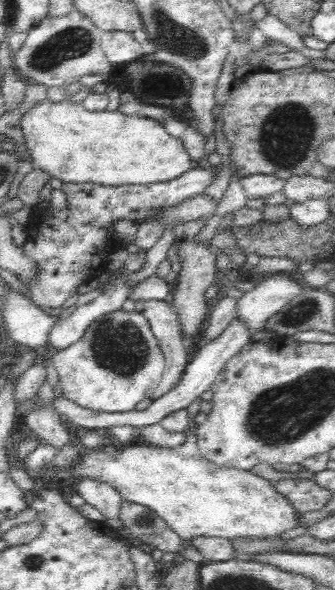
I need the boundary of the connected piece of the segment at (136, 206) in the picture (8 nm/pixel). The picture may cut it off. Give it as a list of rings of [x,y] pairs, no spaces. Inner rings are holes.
[[[197,168],[185,172],[183,176],[169,182],[147,184],[147,185],[124,185],[119,187],[107,187],[101,184],[85,183],[84,185],[73,185],[64,183],[62,191],[67,195],[67,212],[57,212],[53,218],[47,218],[34,209],[31,219],[27,224],[28,239],[22,246],[23,252],[32,258],[38,266],[38,277],[35,284],[31,286],[31,297],[35,305],[59,308],[65,304],[68,298],[77,295],[77,288],[82,284],[97,279],[107,270],[109,254],[120,247],[120,240],[110,241],[105,237],[104,229],[113,229],[116,220],[131,220],[139,222],[148,215],[153,215],[162,209],[169,209],[173,204],[179,204],[190,197],[202,194],[209,188],[217,178],[221,176],[221,170],[211,168]]]

